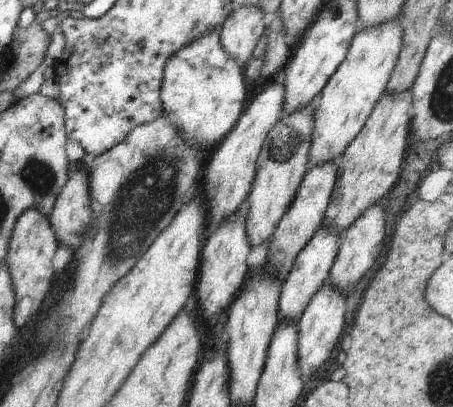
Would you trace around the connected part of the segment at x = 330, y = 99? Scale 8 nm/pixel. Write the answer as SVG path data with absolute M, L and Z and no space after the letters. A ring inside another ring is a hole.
M397 20L382 22L380 26L363 28L360 34L352 37L344 62L328 79L315 101L314 128L310 136L310 152L308 169L320 164L336 161L339 156L354 142L354 138L362 130L378 99L384 95L384 90L390 80L390 75L396 68L400 54L404 32Z

